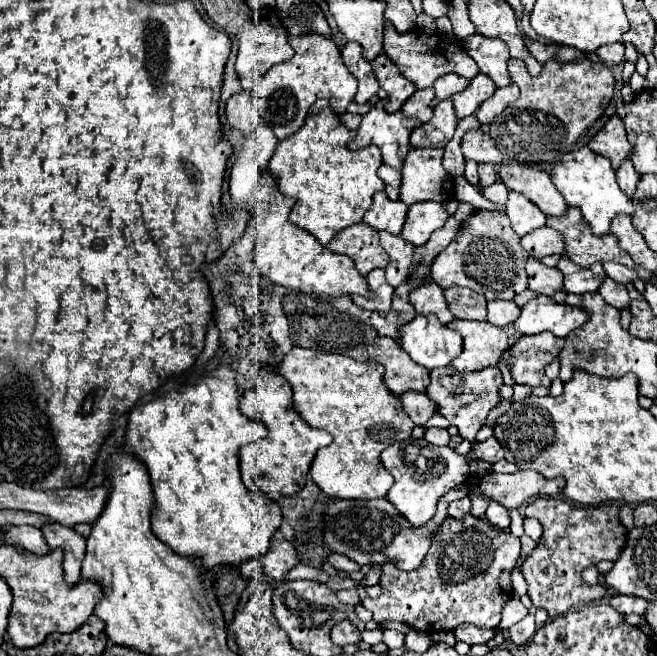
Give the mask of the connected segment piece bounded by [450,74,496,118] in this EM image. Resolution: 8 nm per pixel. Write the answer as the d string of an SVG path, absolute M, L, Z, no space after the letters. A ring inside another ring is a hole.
M478 74L470 80L470 86L464 92L458 92L454 96L450 96L450 100L454 102L454 110L458 118L470 116L478 110L478 106L488 100L492 94L496 92L496 84L486 76L486 74Z

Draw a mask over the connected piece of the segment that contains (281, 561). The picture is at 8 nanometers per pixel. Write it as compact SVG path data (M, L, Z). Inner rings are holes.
M272 540L270 548L264 556L246 560L238 566L238 570L248 578L262 578L264 574L272 580L284 580L286 572L298 562L296 550L286 540ZM260 568L260 570L258 570Z

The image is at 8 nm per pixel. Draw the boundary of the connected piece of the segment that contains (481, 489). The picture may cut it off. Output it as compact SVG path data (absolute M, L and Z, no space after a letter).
M518 470L514 474L498 474L498 472L490 472L484 478L476 478L470 476L468 478L470 484L470 500L472 500L472 516L484 518L486 512L486 502L492 498L496 502L500 502L504 508L518 508L520 504L524 504L530 496L558 496L564 488L564 480L562 478L552 478L546 480L544 476L538 476L538 472L534 470Z

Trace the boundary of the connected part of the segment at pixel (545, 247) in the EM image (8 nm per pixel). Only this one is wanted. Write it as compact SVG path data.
M544 226L544 228L538 228L530 234L526 234L520 244L536 260L540 260L544 256L550 256L550 254L560 254L560 256L564 254L562 234L554 232L554 228L550 228L550 226Z

